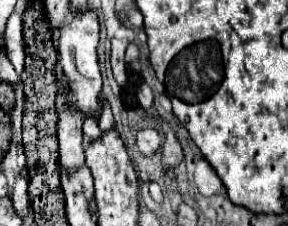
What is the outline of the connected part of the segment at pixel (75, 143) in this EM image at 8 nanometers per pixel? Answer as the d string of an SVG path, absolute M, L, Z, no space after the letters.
M57 105L57 139L59 139L59 161L67 169L85 165L83 155L83 114L69 105Z

